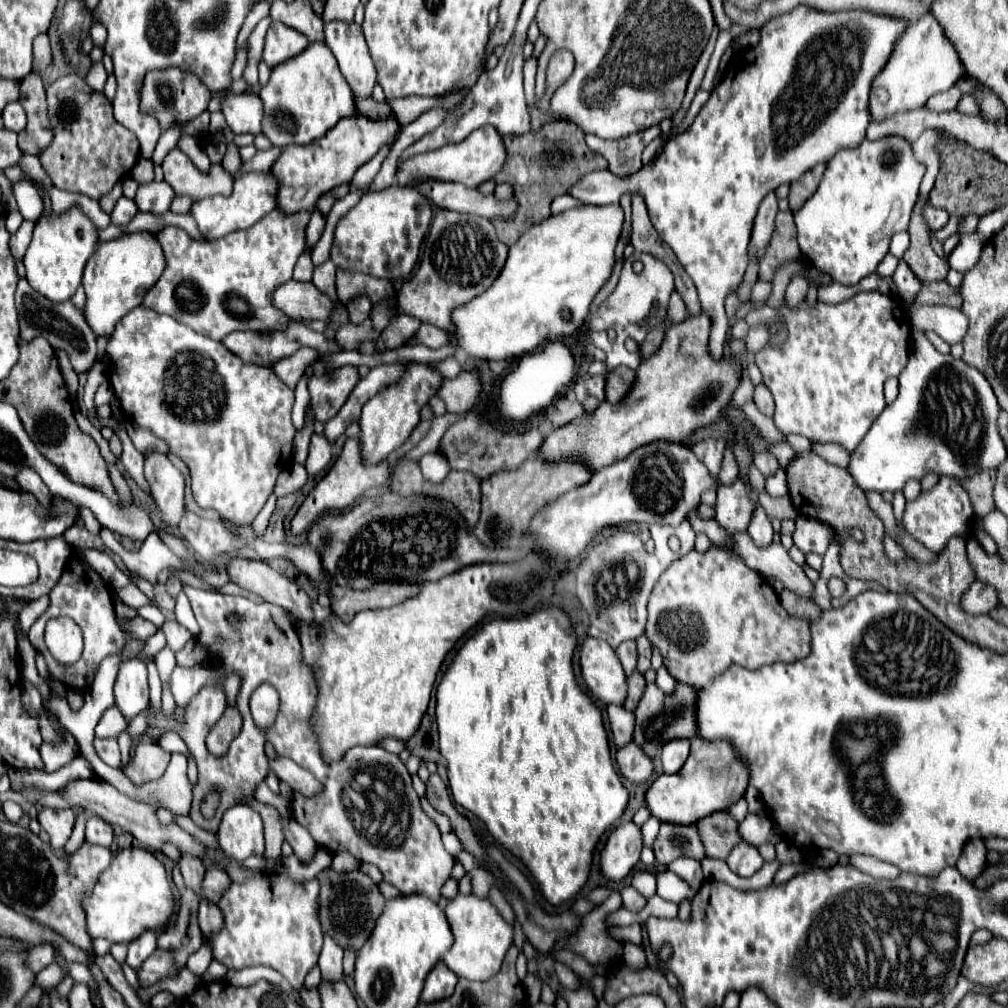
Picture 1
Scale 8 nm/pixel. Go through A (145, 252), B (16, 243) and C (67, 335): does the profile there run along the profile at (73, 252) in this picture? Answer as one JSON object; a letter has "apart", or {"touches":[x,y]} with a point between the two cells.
{"A":{"touches":[86,263]},"B":{"touches":[30,240]},"C":{"touches":[42,293]}}

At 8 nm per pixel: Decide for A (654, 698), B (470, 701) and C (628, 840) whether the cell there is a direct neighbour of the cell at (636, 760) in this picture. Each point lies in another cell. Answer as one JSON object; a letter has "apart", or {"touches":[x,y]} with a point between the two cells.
{"A":{"touches":[643,750]},"B":{"touches":[621,776]},"C":"apart"}

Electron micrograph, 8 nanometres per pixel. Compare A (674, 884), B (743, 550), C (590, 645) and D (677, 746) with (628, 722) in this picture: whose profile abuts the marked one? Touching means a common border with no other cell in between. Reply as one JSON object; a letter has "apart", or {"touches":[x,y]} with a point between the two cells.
{"A":"apart","B":"apart","C":{"touches":[614,703]},"D":"apart"}

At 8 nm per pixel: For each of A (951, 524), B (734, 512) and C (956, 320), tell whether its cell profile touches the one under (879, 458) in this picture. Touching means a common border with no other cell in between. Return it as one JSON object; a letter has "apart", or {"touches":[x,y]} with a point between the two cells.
{"A":{"touches":[950,476]},"B":"apart","C":{"touches":[919,328]}}

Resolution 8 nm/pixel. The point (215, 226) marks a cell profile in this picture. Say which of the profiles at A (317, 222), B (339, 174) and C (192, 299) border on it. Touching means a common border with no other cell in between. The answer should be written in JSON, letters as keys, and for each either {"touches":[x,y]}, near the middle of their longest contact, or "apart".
{"A":"apart","B":{"touches":[276,190]},"C":{"touches":[241,229]}}

